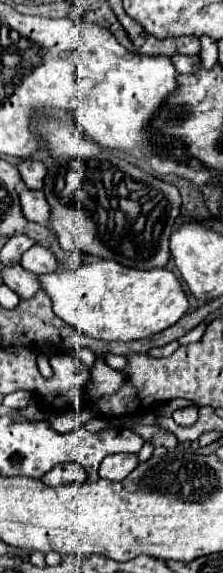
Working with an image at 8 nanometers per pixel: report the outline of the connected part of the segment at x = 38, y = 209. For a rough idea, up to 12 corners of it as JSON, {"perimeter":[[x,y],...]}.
{"perimeter":[[42,190],[20,194],[26,220],[50,224],[52,212]]}

